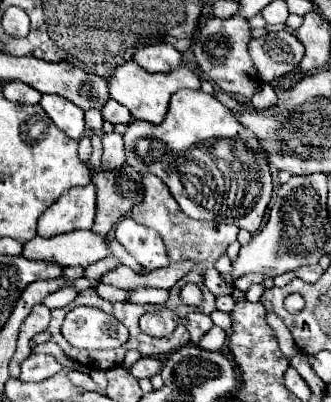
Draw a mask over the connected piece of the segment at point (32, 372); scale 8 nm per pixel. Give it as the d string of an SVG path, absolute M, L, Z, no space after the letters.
M31 354L31 356L21 364L19 380L21 380L21 382L45 380L45 378L51 378L53 374L57 374L61 368L63 368L63 366L61 366L59 362L55 362L53 356Z

